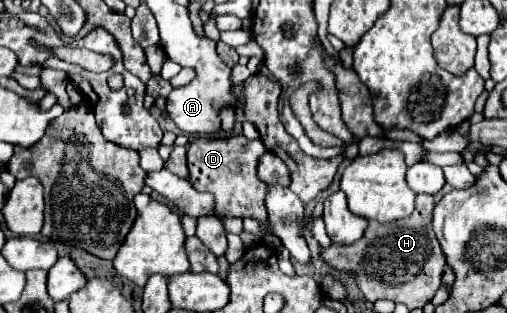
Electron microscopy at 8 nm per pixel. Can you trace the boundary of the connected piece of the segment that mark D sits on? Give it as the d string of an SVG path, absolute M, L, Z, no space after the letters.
M232 135L224 139L198 137L188 145L188 171L192 175L192 187L202 193L214 195L216 217L254 217L266 219L264 197L268 195L266 183L258 179L258 161L266 153L264 143L258 139L246 139L244 135Z

